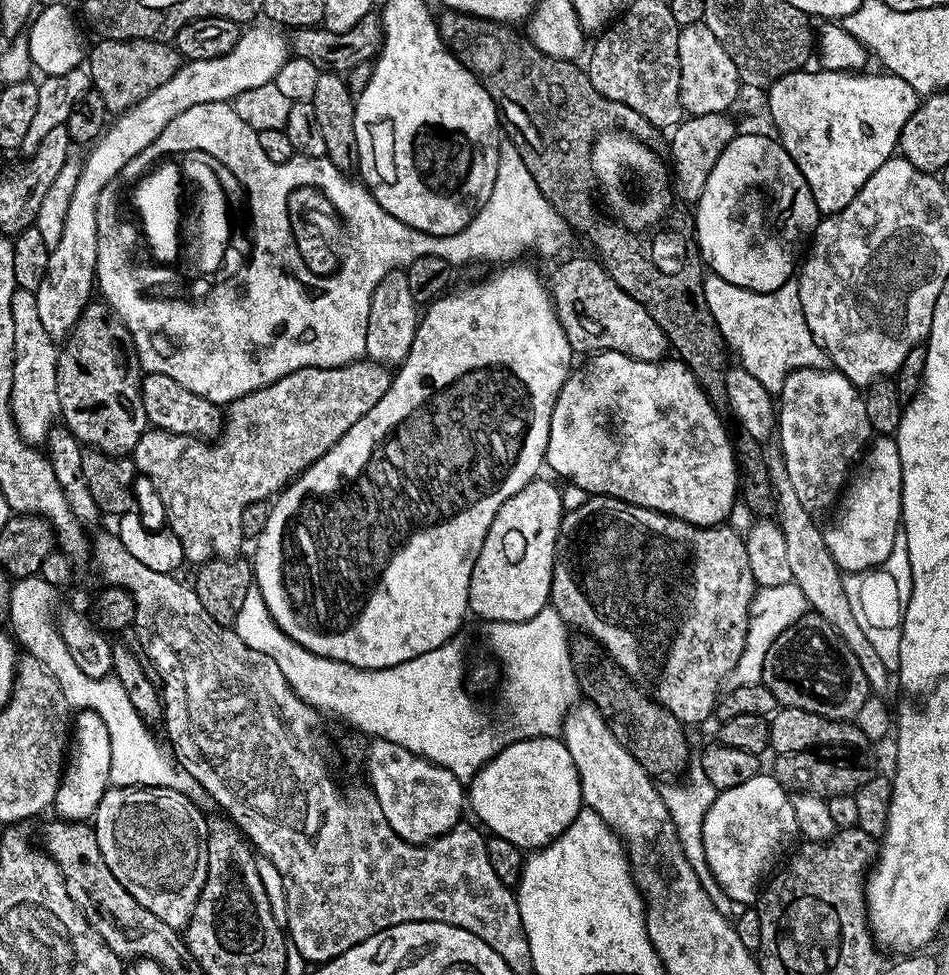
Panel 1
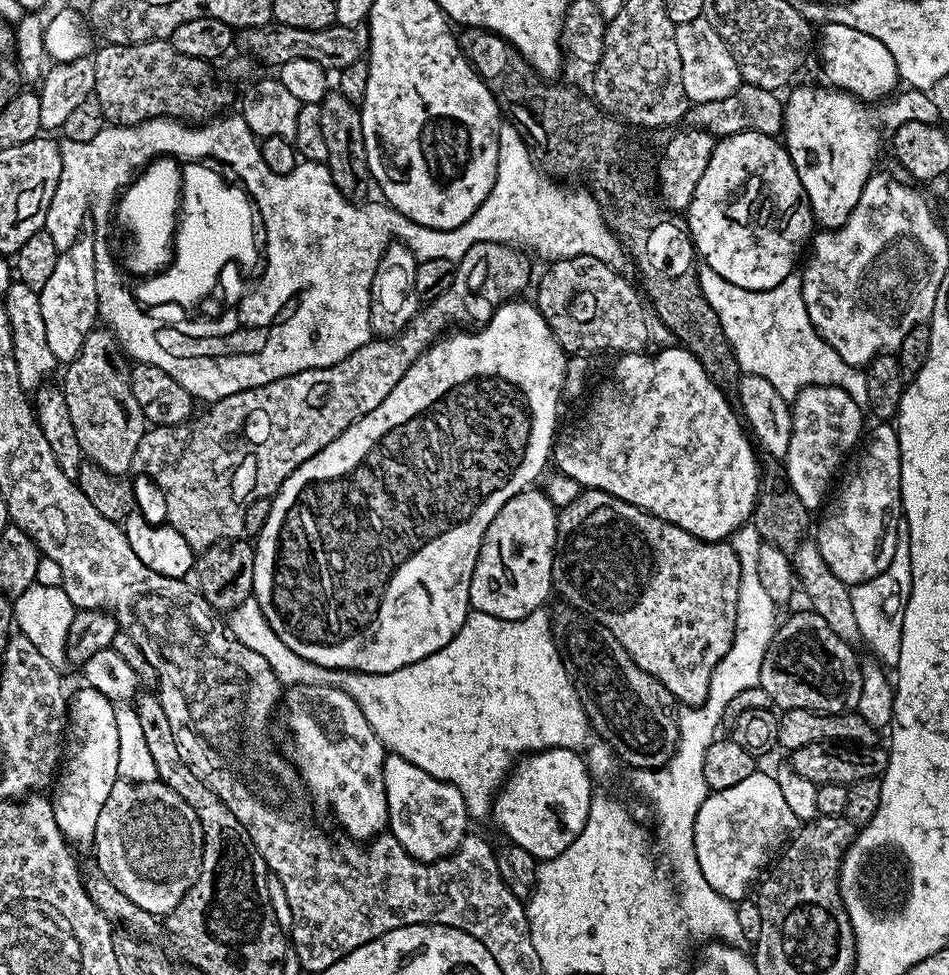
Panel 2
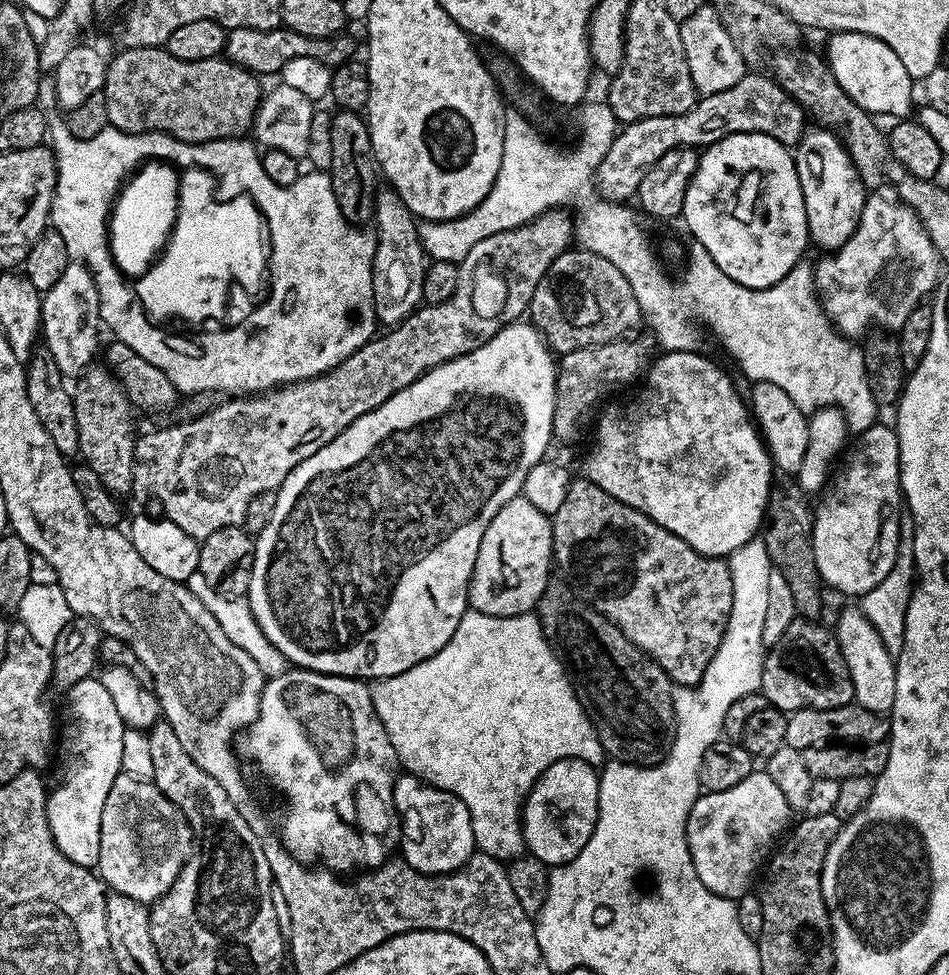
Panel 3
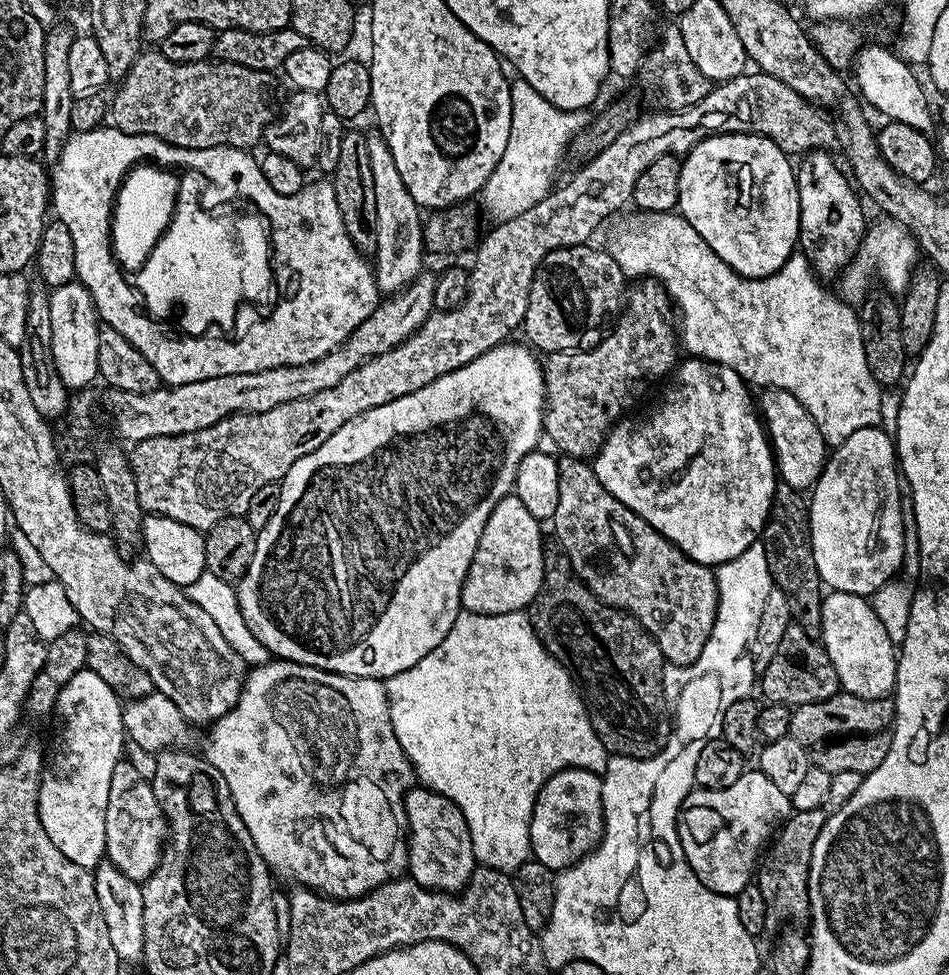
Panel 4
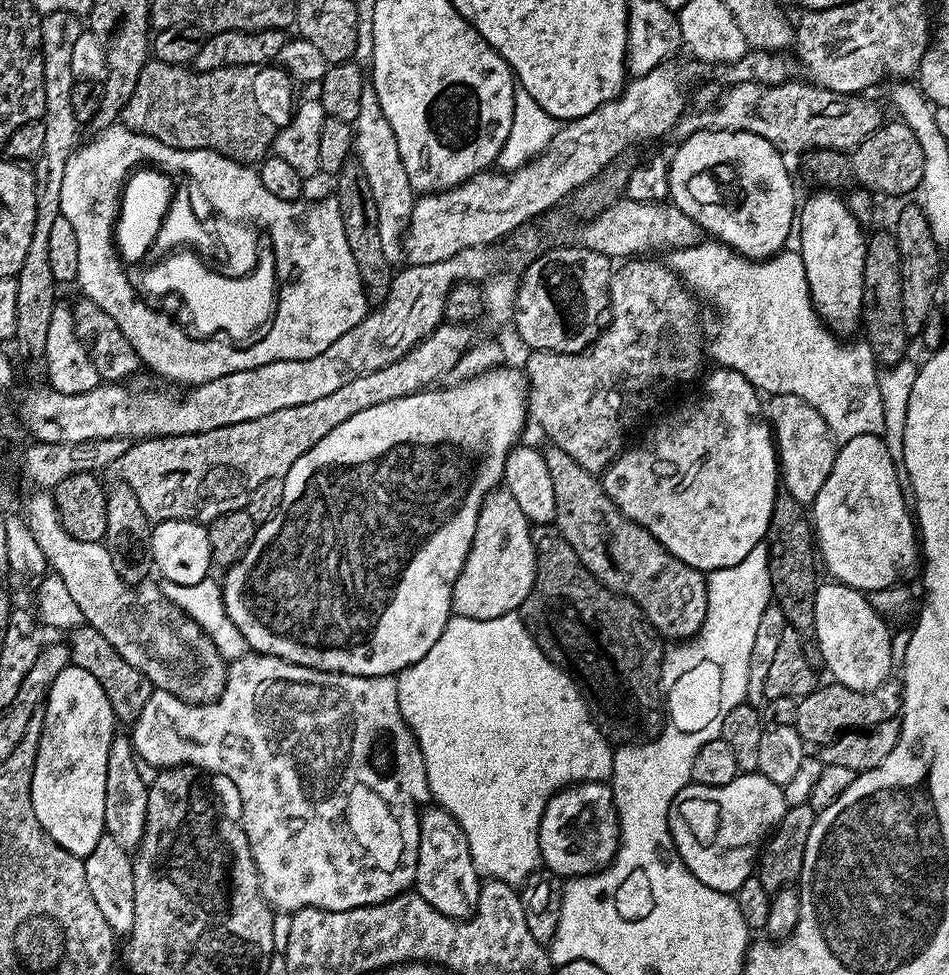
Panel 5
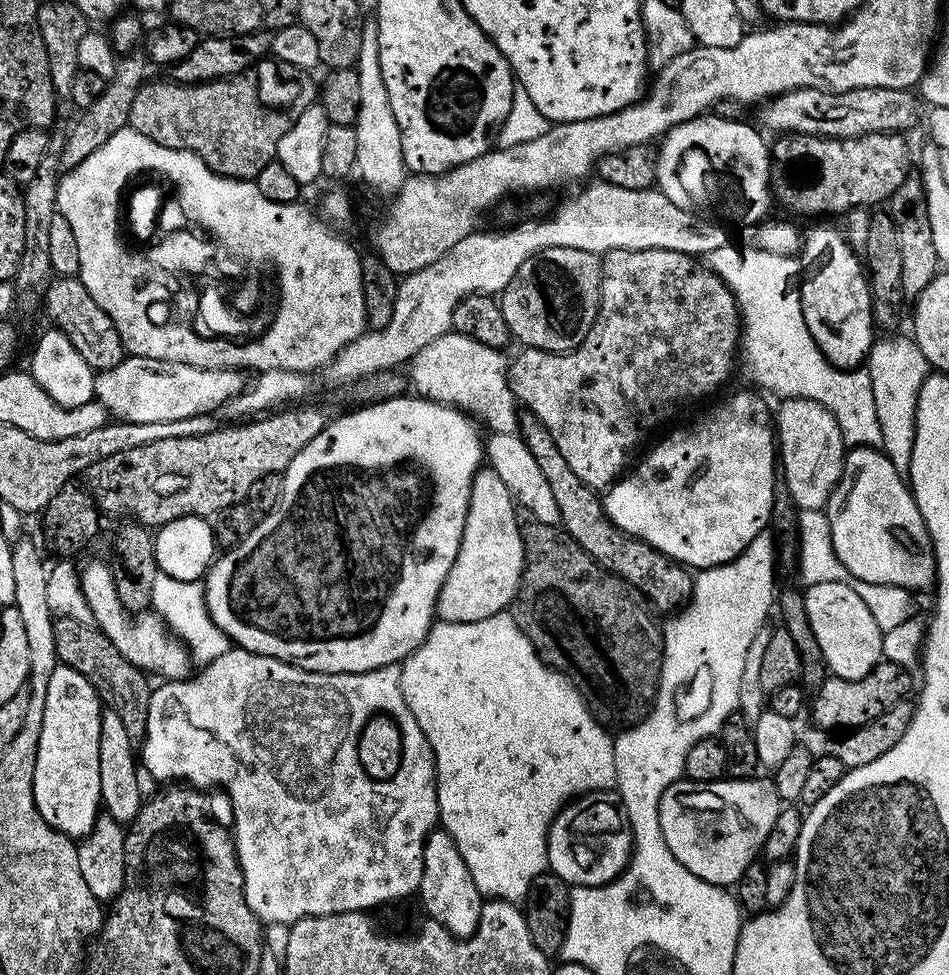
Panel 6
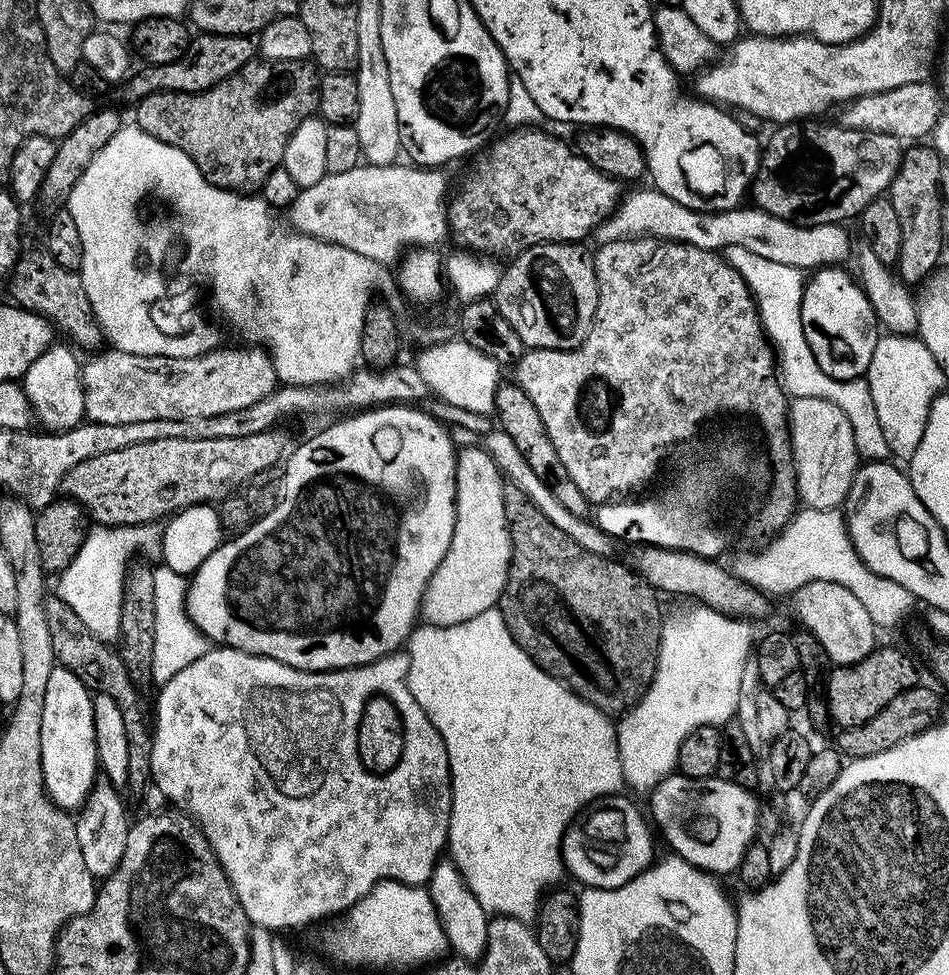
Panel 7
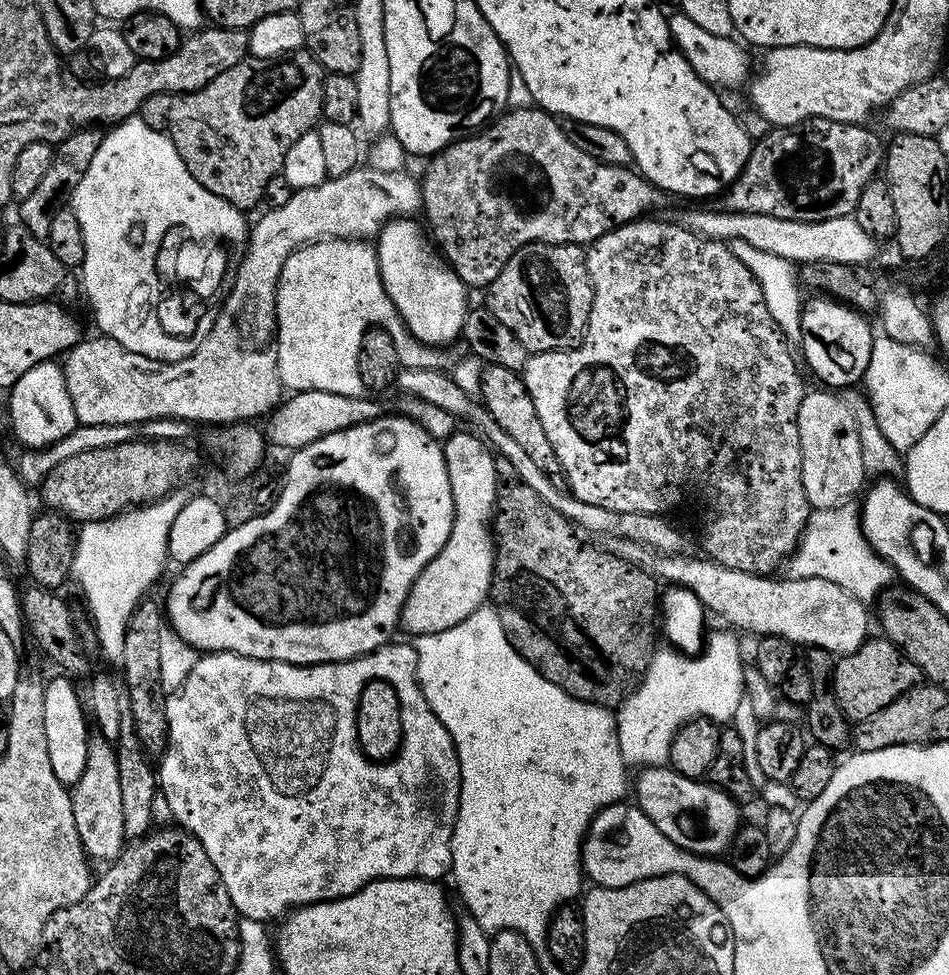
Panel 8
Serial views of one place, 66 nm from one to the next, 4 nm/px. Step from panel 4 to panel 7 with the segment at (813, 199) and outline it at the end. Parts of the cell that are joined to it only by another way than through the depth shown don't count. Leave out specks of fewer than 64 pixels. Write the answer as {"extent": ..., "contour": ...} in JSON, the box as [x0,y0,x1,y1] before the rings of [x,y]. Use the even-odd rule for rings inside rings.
{"extent":[800,266,882,380],"contour":[[[821,266],[807,277],[804,296],[800,300],[800,317],[806,342],[810,342],[814,358],[818,358],[818,366],[822,366],[822,370],[835,380],[858,380],[865,375],[870,366],[874,348],[882,335],[882,325],[876,319],[868,296],[854,279],[853,273],[843,272],[842,269],[840,266]]]}

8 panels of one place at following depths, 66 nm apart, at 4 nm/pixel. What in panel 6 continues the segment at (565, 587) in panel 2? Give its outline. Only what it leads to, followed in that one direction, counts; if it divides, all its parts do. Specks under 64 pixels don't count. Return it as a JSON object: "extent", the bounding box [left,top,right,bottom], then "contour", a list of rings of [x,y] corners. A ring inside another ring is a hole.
{"extent":[518,411,693,614],"contour":[[[525,411],[519,417],[518,435],[526,442],[530,454],[538,461],[538,467],[546,482],[550,482],[550,490],[554,490],[554,502],[558,502],[558,514],[563,531],[572,537],[586,554],[590,554],[607,572],[621,576],[626,582],[635,584],[642,595],[648,598],[653,609],[672,614],[688,603],[693,588],[693,573],[685,565],[676,563],[669,556],[662,555],[644,540],[637,536],[628,536],[614,522],[610,522],[604,513],[604,506],[597,489],[590,487],[574,470],[570,470],[566,458],[562,458],[562,450],[550,438],[550,430],[542,426],[542,422],[534,413]]]}

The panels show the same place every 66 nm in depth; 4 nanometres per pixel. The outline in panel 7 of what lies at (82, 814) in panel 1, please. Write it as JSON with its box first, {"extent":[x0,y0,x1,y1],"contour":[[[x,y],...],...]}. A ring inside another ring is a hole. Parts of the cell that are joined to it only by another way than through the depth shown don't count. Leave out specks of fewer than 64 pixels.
{"extent":[42,666,98,810],"contour":[[[59,666],[50,670],[46,685],[46,703],[42,705],[42,778],[53,804],[65,810],[79,810],[98,779],[92,697],[93,693],[84,685],[82,678],[78,678],[78,674],[70,674],[70,670]]]}

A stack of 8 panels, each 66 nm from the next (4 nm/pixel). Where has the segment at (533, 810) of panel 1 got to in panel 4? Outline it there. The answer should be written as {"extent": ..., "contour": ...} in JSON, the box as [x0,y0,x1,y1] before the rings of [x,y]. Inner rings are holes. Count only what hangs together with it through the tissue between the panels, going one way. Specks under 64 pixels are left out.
{"extent":[530,768,604,870],"contour":[[[567,768],[561,772],[555,772],[554,775],[544,784],[543,790],[538,794],[536,805],[534,806],[534,814],[530,822],[530,842],[532,843],[532,856],[538,863],[544,863],[546,867],[553,870],[563,870],[569,868],[572,864],[577,864],[583,856],[589,856],[600,844],[600,840],[604,837],[604,807],[602,806],[602,786],[603,779],[595,772],[588,772],[585,768]]]}

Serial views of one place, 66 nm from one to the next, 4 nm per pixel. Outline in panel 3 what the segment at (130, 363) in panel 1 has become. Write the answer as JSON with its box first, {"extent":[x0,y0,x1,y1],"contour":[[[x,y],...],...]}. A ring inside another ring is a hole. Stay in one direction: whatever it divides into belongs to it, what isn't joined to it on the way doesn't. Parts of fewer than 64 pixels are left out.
{"extent":[72,366,138,498],"contour":[[[89,366],[75,381],[72,401],[74,402],[74,418],[78,422],[79,459],[98,478],[102,478],[102,486],[117,498],[123,498],[128,491],[133,491],[132,475],[134,474],[134,450],[138,439],[136,424],[132,421],[134,409],[128,395],[122,390],[116,377],[107,367]]]}

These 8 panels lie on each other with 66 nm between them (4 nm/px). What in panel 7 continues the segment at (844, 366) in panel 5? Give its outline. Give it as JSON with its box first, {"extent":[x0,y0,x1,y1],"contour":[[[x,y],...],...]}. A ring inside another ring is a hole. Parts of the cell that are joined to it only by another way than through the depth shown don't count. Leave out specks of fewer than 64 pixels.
{"extent":[722,246,892,462],"contour":[[[742,246],[725,248],[722,255],[752,291],[756,307],[760,309],[760,322],[764,325],[764,334],[778,353],[778,375],[784,391],[792,398],[798,396],[826,398],[826,402],[834,402],[834,406],[838,406],[838,410],[842,410],[842,414],[850,418],[857,457],[864,462],[888,460],[892,452],[886,444],[885,435],[882,434],[881,423],[878,422],[867,381],[864,378],[858,380],[830,378],[830,374],[826,374],[822,366],[818,366],[818,358],[814,358],[814,350],[810,350],[810,342],[806,342],[800,317],[800,300],[804,296],[806,283],[805,273],[794,266],[782,266],[782,262],[770,262],[770,258],[750,254],[750,250],[742,250]]]}

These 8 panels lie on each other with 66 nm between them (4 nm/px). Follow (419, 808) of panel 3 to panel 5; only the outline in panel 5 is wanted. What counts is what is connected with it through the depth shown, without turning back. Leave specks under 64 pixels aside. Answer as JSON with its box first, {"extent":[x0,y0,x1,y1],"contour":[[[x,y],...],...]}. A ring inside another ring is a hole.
{"extent":[414,807,482,920],"contour":[[[425,807],[420,814],[420,841],[418,842],[418,870],[414,891],[434,910],[455,920],[466,920],[478,906],[482,877],[470,858],[466,834],[445,808]]]}

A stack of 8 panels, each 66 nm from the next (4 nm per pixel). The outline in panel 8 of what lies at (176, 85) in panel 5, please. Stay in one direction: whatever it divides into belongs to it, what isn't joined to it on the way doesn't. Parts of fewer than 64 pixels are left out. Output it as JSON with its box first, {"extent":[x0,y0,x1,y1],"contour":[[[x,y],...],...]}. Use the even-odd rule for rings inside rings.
{"extent":[138,50,326,210],"contour":[[[307,50],[288,52],[285,56],[275,56],[274,58],[258,58],[257,56],[247,55],[242,62],[238,62],[238,66],[230,66],[230,70],[222,70],[222,74],[218,74],[218,78],[214,78],[214,82],[202,86],[202,90],[167,92],[166,94],[154,94],[150,98],[146,98],[146,102],[140,108],[138,115],[152,128],[163,130],[171,138],[178,150],[178,154],[181,155],[182,162],[186,164],[186,170],[202,186],[206,186],[206,190],[210,190],[212,194],[218,194],[218,198],[226,198],[226,202],[232,203],[241,210],[249,210],[248,208],[252,208],[256,203],[261,203],[264,200],[264,191],[266,190],[266,185],[270,182],[270,178],[283,173],[286,154],[290,154],[290,146],[294,146],[294,142],[298,142],[298,138],[302,138],[302,134],[313,131],[321,123],[325,77],[326,73],[323,66]]]}

